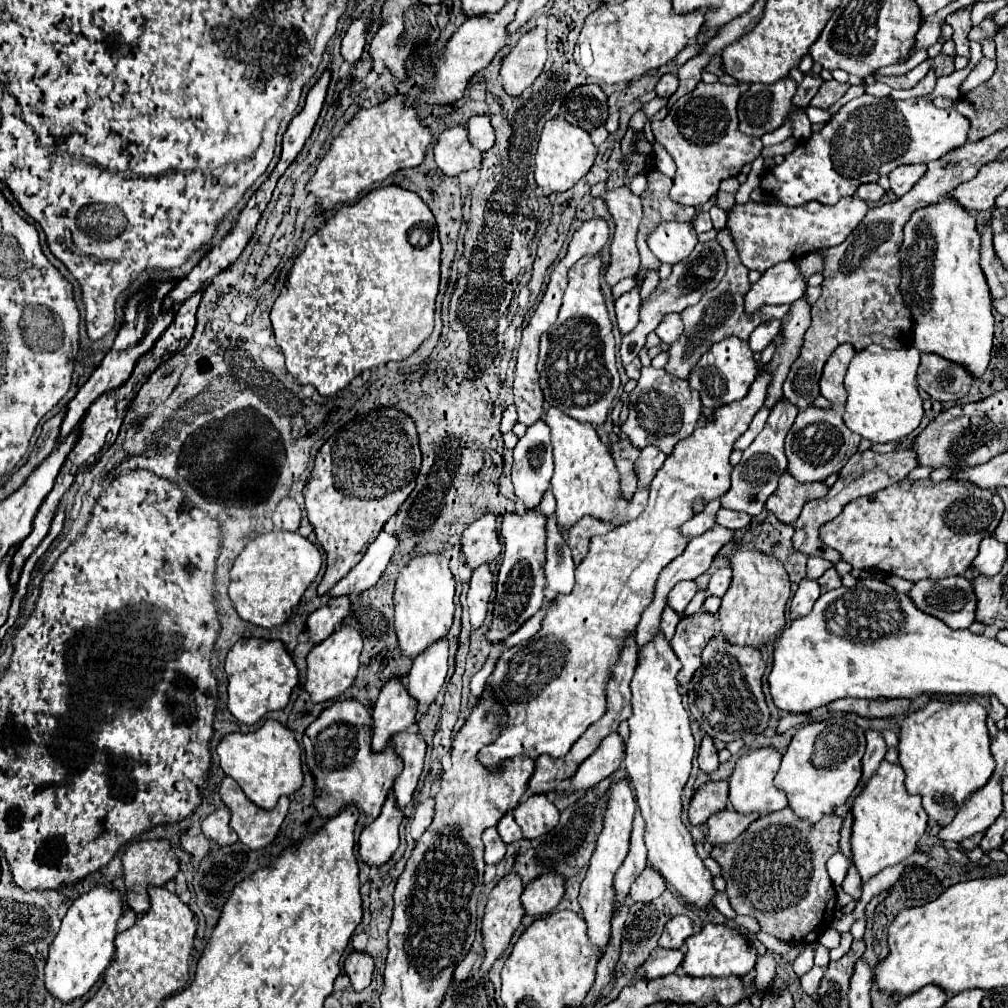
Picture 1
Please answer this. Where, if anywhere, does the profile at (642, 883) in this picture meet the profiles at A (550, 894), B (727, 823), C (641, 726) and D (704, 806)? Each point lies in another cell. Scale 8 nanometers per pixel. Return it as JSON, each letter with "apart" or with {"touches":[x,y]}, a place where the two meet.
{"A":"apart","B":"apart","C":{"touches":[657,871]},"D":"apart"}

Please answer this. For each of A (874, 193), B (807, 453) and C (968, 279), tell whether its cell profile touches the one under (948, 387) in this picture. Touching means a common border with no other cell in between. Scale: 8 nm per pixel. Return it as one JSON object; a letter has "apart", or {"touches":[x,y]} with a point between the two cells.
{"A":"apart","B":"apart","C":{"touches":[951,360]}}

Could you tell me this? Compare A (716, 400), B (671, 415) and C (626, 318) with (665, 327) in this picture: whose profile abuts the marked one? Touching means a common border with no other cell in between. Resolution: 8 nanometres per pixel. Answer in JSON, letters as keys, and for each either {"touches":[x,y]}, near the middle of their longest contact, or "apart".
{"A":"apart","B":"apart","C":"apart"}

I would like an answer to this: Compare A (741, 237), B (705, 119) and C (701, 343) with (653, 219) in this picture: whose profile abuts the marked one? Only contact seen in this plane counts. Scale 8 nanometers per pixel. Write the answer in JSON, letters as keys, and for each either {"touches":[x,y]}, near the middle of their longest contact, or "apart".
{"A":"apart","B":{"touches":[676,200]},"C":"apart"}

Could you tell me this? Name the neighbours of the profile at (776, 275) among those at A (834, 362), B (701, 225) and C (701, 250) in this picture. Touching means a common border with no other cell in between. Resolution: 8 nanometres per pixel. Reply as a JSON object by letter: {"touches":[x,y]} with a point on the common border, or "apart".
{"A":"apart","B":"apart","C":"apart"}

